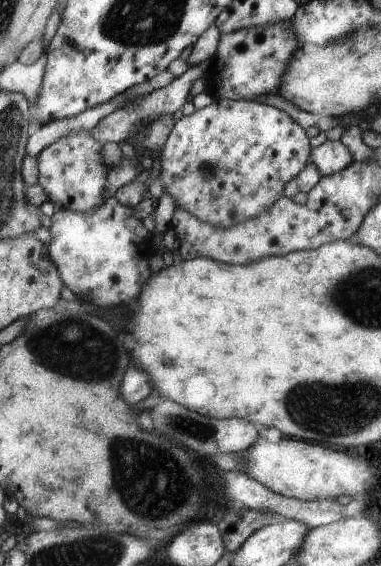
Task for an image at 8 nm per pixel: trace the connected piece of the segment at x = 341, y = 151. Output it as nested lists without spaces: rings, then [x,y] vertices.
[[[326,140],[312,151],[312,162],[322,176],[333,176],[335,172],[347,168],[353,161],[351,152],[339,140]]]

